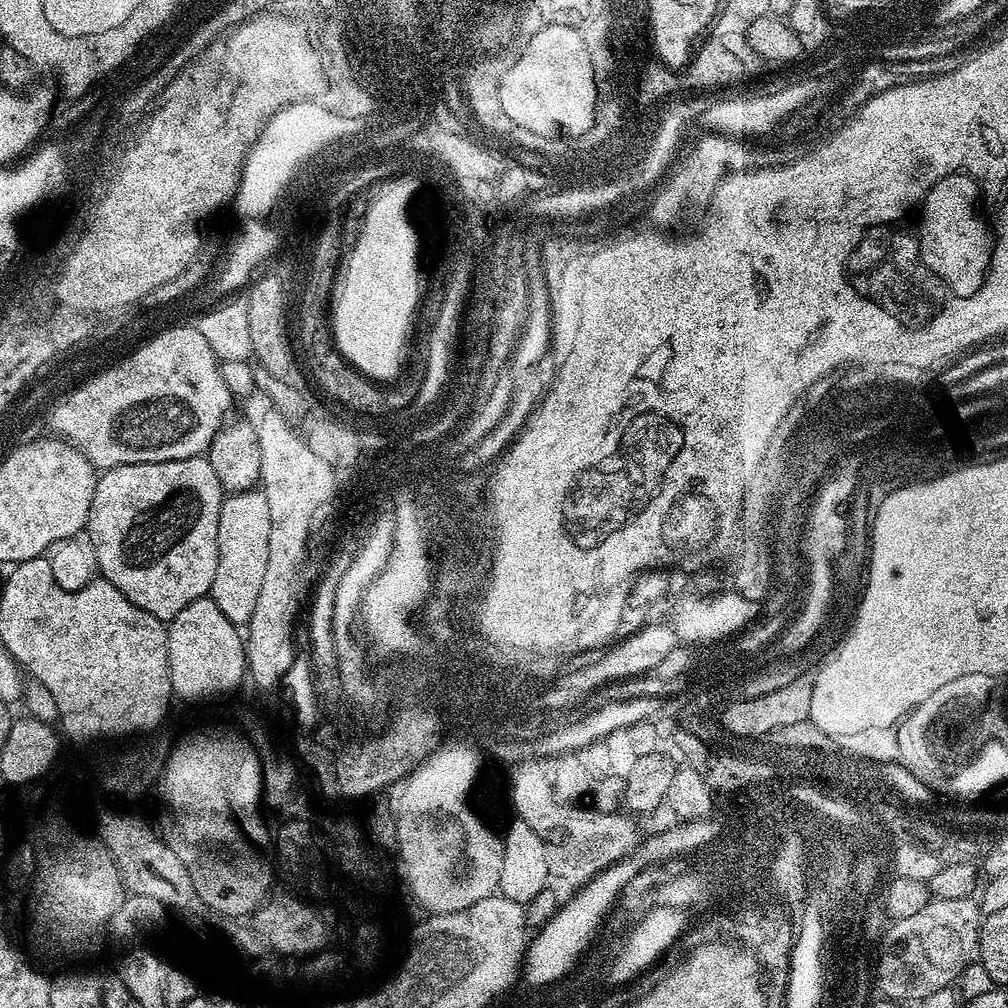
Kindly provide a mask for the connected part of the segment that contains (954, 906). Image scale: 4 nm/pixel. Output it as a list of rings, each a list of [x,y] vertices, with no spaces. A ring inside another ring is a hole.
[[[975,897],[933,899],[913,917],[895,921],[885,933],[886,946],[876,966],[876,988],[890,1000],[917,1003],[957,981],[967,965],[977,959],[984,911]]]

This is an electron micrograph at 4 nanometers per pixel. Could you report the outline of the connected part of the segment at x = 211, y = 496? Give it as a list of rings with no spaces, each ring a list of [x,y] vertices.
[[[192,456],[188,460],[167,460],[161,464],[123,464],[117,468],[107,469],[96,481],[86,525],[86,533],[92,540],[96,552],[99,575],[109,580],[125,598],[149,612],[151,616],[171,622],[183,608],[190,606],[190,602],[203,600],[211,593],[214,574],[218,570],[218,518],[221,503],[222,489],[212,469],[212,463],[207,458]]]

